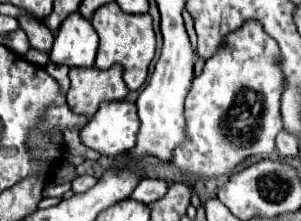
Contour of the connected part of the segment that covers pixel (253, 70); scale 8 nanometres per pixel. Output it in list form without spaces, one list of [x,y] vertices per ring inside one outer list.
[[[257,22],[243,24],[243,28],[229,34],[229,40],[225,40],[225,48],[221,48],[217,56],[211,56],[205,62],[203,72],[193,80],[191,92],[185,100],[185,142],[173,150],[173,156],[167,164],[173,164],[183,174],[211,180],[231,174],[235,166],[239,166],[251,156],[273,156],[275,136],[283,130],[279,112],[283,80],[285,76],[281,76],[279,68],[277,42],[271,40],[271,36],[265,34],[265,30]]]

